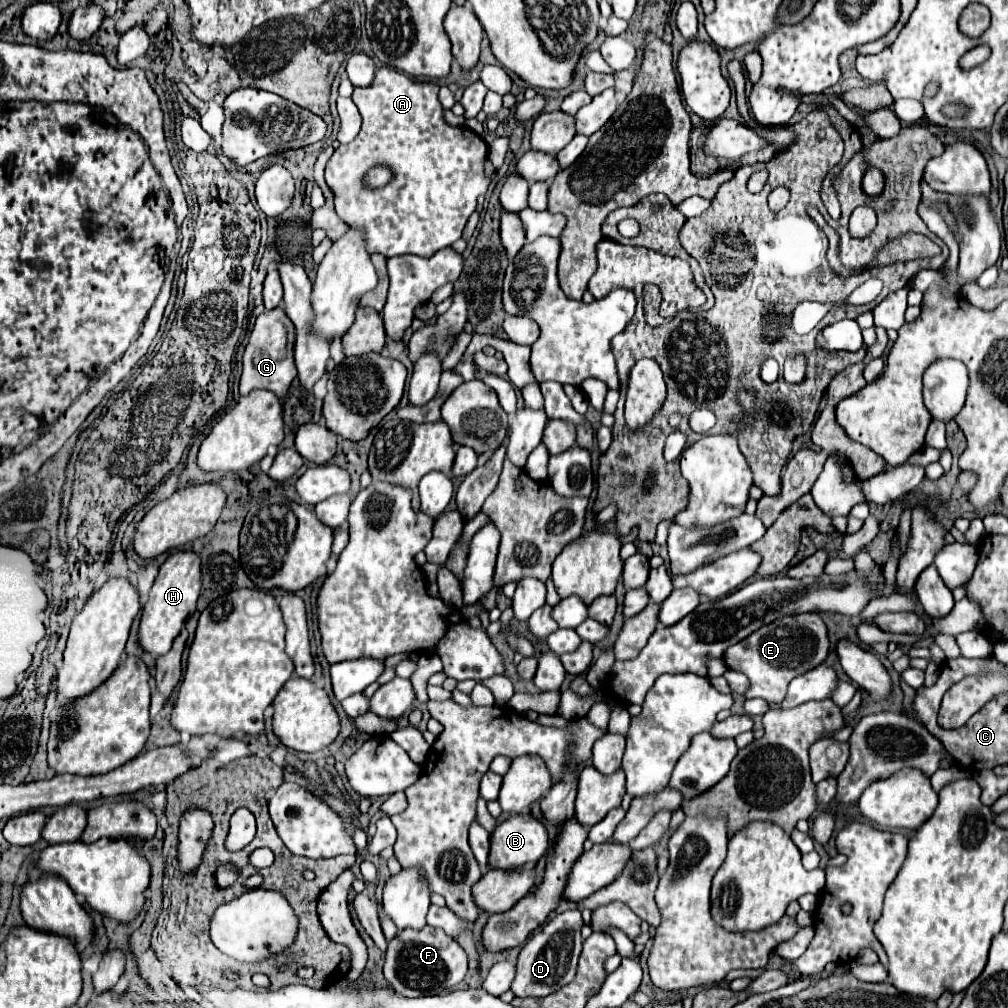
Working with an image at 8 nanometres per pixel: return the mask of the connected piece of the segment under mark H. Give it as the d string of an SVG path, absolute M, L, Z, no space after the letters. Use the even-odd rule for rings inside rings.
M191 551L171 553L165 563L159 567L159 575L149 591L149 599L143 607L141 623L139 623L139 645L143 651L159 657L171 649L173 639L179 635L187 617L195 613L197 597L201 589L201 561Z

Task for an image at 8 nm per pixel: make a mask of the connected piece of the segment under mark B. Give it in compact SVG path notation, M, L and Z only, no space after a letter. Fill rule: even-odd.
M531 813L511 815L491 833L489 865L499 869L539 861L549 847L545 825Z

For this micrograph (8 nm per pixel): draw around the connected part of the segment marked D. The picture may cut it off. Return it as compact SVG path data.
M575 909L575 911L565 911L555 919L547 921L537 933L529 937L529 941L519 953L517 973L511 983L511 991L515 997L547 997L551 993L557 993L575 979L577 959L581 955L581 945L583 945L581 927L583 927L583 917L581 911Z

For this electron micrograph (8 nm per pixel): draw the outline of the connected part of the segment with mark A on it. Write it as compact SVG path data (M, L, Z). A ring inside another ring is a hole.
M381 67L369 87L355 87L353 103L357 105L363 127L355 141L339 145L325 167L325 181L335 193L335 211L343 223L363 233L369 253L381 253L387 259L395 255L421 255L431 257L439 249L453 245L461 239L469 215L475 211L477 197L483 195L491 183L485 173L487 143L469 127L451 127L443 119L443 109L437 99L439 85L431 81L415 81L405 73L391 67ZM375 165L387 165L395 177L381 189L367 189L361 185L363 175Z

